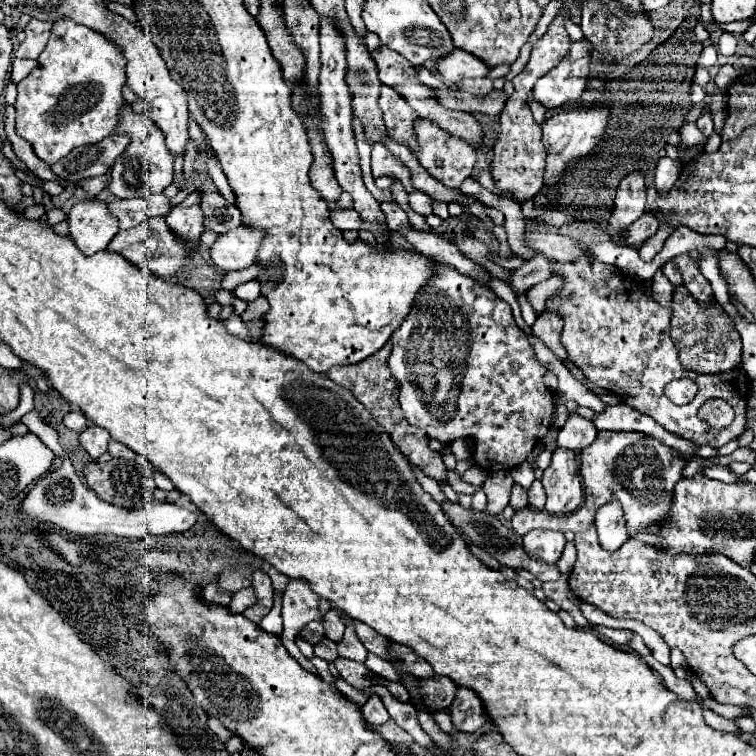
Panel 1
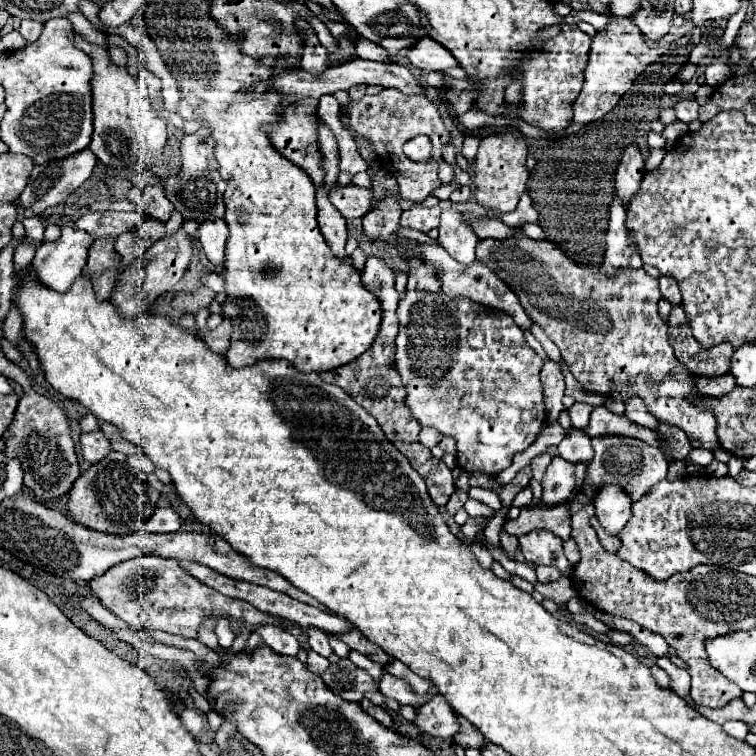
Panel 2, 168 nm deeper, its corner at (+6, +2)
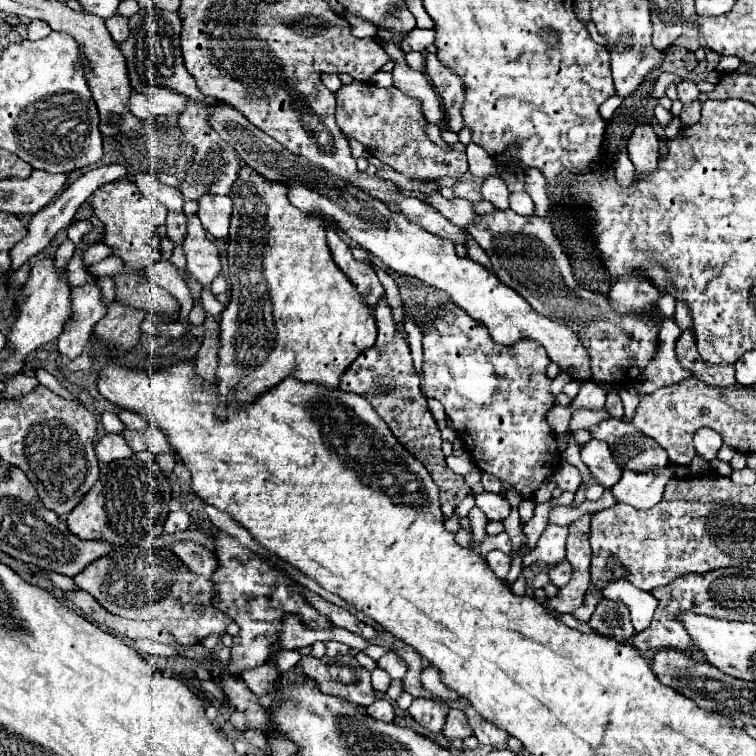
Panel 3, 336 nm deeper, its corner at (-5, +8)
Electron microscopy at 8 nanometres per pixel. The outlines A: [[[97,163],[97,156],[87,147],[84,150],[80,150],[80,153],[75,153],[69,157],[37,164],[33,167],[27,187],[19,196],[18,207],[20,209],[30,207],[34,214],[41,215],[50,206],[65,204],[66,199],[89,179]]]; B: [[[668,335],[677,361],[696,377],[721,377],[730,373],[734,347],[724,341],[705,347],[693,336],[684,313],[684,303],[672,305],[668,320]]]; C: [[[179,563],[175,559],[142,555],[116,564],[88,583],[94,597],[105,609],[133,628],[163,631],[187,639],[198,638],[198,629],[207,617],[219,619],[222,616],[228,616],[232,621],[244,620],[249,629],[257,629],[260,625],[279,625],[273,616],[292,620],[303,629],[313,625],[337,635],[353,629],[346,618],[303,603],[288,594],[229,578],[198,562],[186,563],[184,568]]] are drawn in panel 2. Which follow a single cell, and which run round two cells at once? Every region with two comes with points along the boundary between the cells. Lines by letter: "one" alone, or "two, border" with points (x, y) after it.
A: one
B: one
C: two, border (183, 568), (202, 583), (226, 595), (245, 600), (272, 616)

